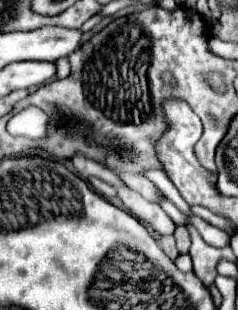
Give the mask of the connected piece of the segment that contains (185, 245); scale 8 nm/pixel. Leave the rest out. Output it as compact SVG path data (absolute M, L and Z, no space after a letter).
M177 226L177 230L175 230L173 236L175 236L175 240L177 240L177 248L179 248L179 252L185 254L185 252L189 250L189 246L191 246L189 230L181 230L181 226Z

